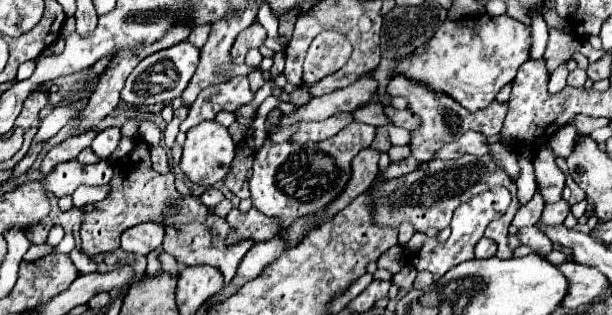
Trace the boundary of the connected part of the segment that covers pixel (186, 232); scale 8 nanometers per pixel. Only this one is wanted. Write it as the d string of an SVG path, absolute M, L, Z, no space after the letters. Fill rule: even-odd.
M144 141L136 143L132 153L124 159L124 171L126 177L122 183L112 183L112 193L108 199L100 203L90 203L84 207L84 223L80 229L80 239L82 239L82 251L88 257L94 257L98 253L112 253L120 247L120 235L146 221L160 221L166 223L166 237L164 237L164 251L174 255L178 263L192 267L192 265L212 265L224 275L224 283L228 285L230 279L236 275L236 269L248 249L252 247L250 241L242 241L238 245L224 245L228 225L222 217L208 215L208 209L202 209L200 203L196 203L192 197L182 197L174 189L174 177L170 175L160 175L152 169L150 163L150 151ZM192 203L194 205L186 205Z

